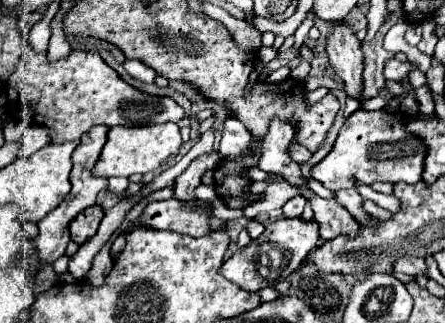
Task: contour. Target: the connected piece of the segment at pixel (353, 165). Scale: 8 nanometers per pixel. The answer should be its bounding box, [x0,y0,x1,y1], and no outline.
[312,111,428,191]

